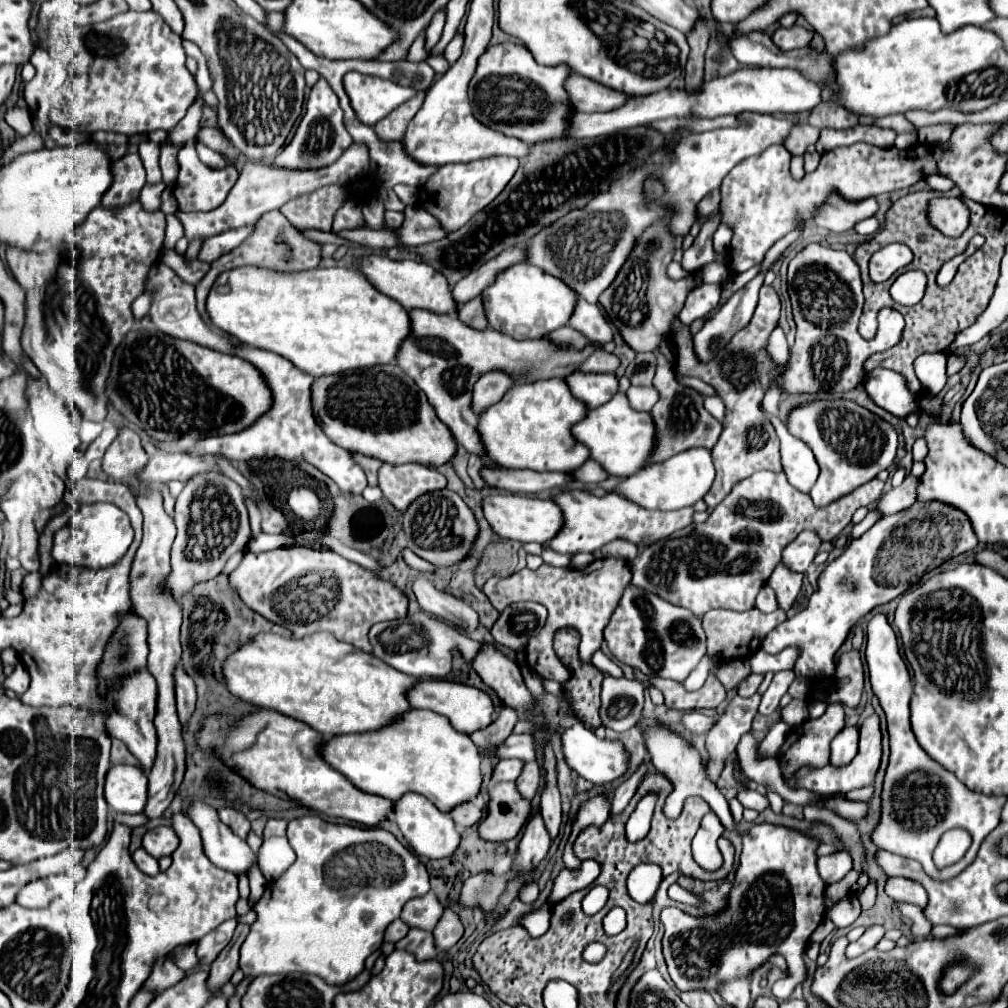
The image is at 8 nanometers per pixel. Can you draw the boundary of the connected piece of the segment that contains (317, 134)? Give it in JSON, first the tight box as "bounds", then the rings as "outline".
{"bounds":[273,77,353,169],"outline":[[[321,77],[311,87],[311,93],[307,99],[307,111],[295,131],[295,137],[275,157],[273,165],[287,167],[287,169],[321,169],[321,167],[337,161],[337,157],[341,157],[341,153],[345,153],[345,149],[349,149],[349,143],[353,143],[353,139],[349,137],[349,133],[343,127],[343,109],[339,107],[339,99],[333,93],[331,85]]]}

